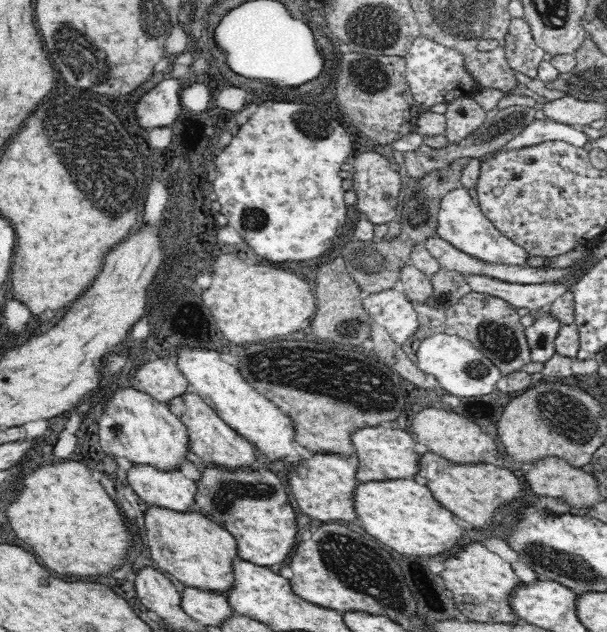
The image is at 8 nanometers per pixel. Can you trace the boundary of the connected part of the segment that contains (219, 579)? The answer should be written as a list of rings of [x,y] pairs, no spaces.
[[[149,506],[145,511],[144,524],[156,569],[163,569],[186,587],[196,587],[198,590],[227,595],[227,591],[235,587],[236,560],[241,557],[237,540],[231,532],[197,510],[179,514],[177,511]]]

